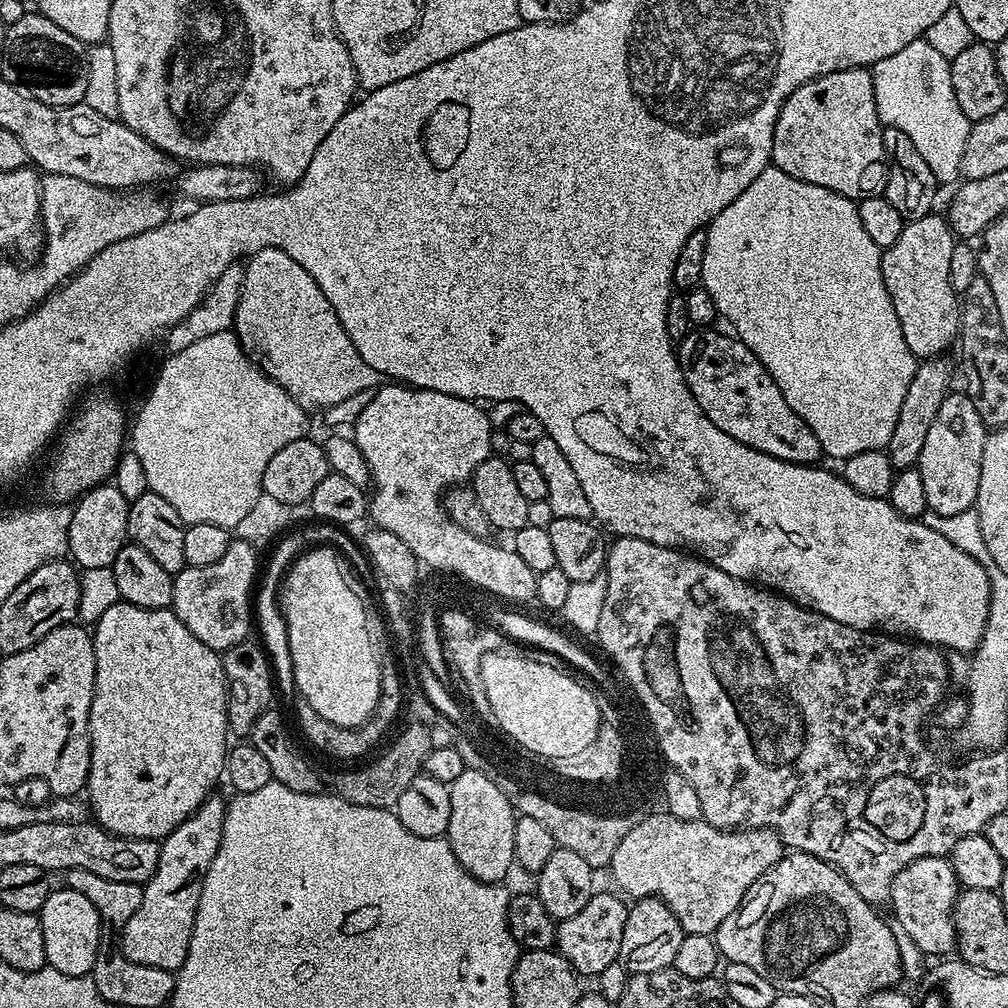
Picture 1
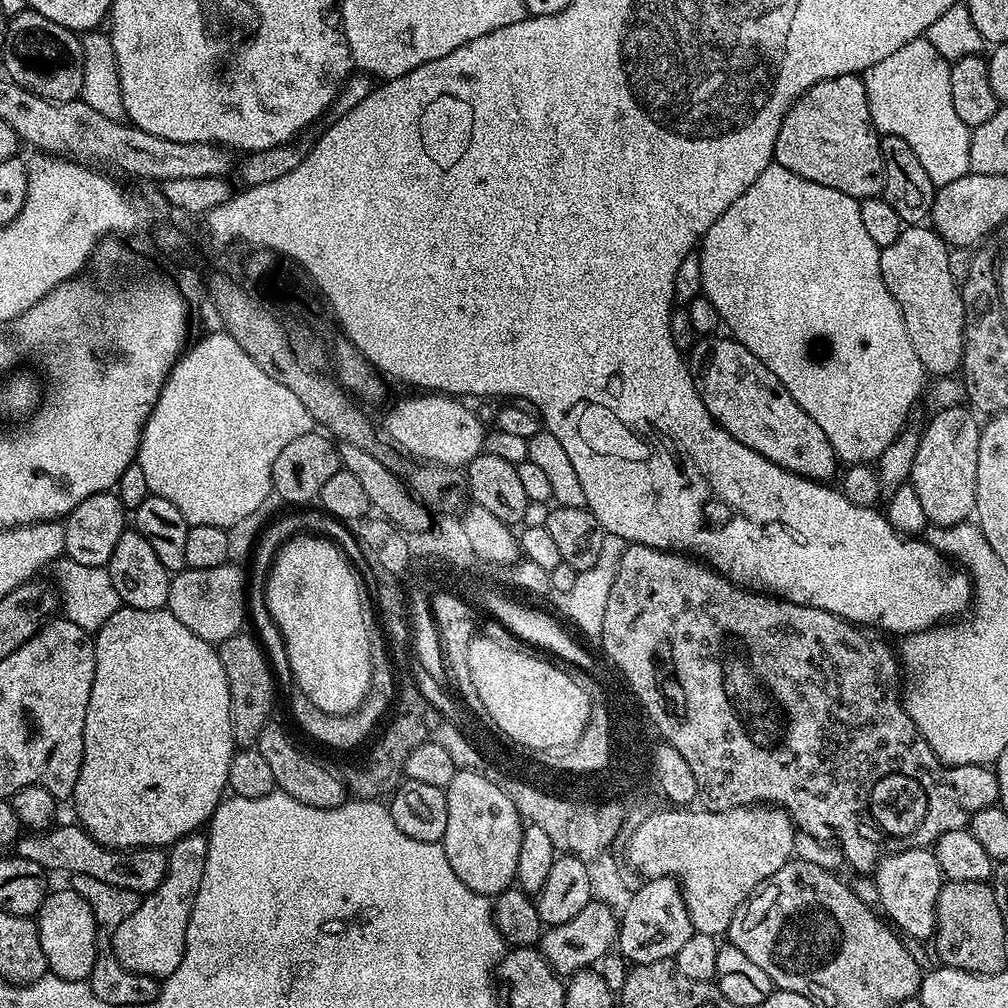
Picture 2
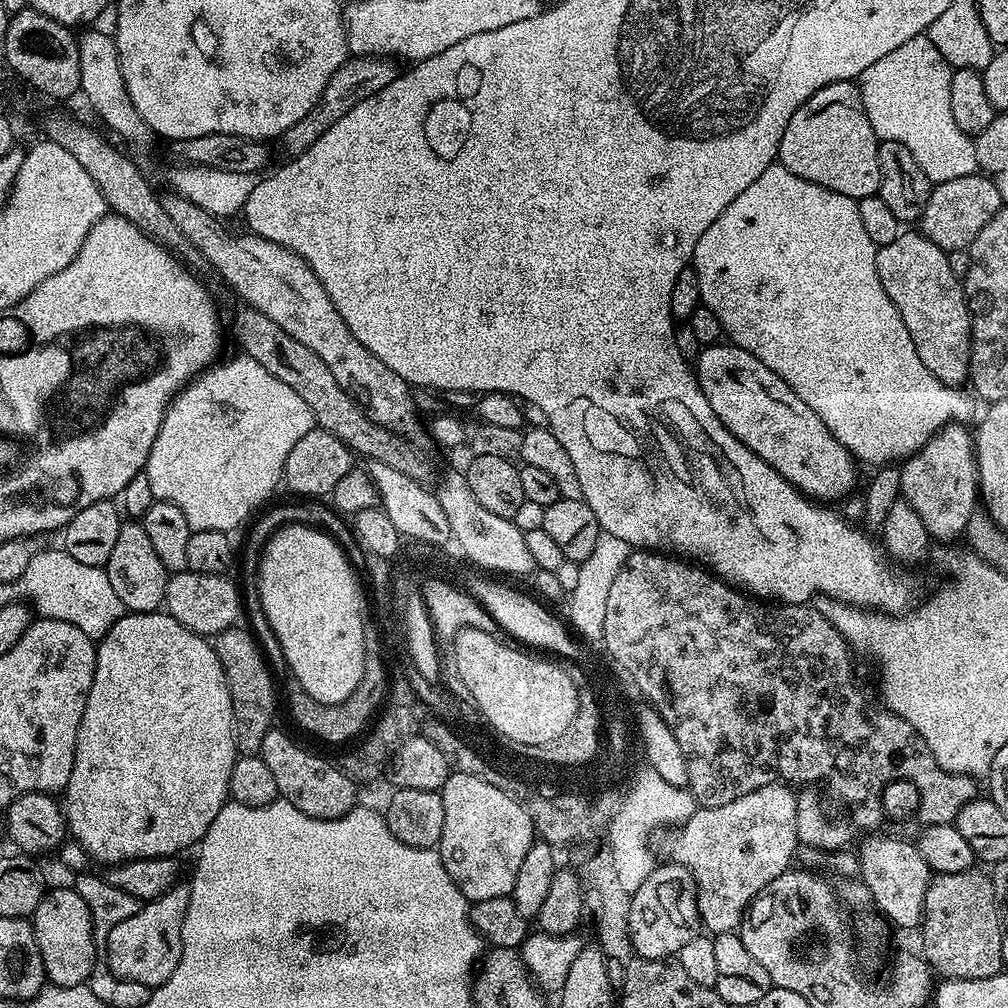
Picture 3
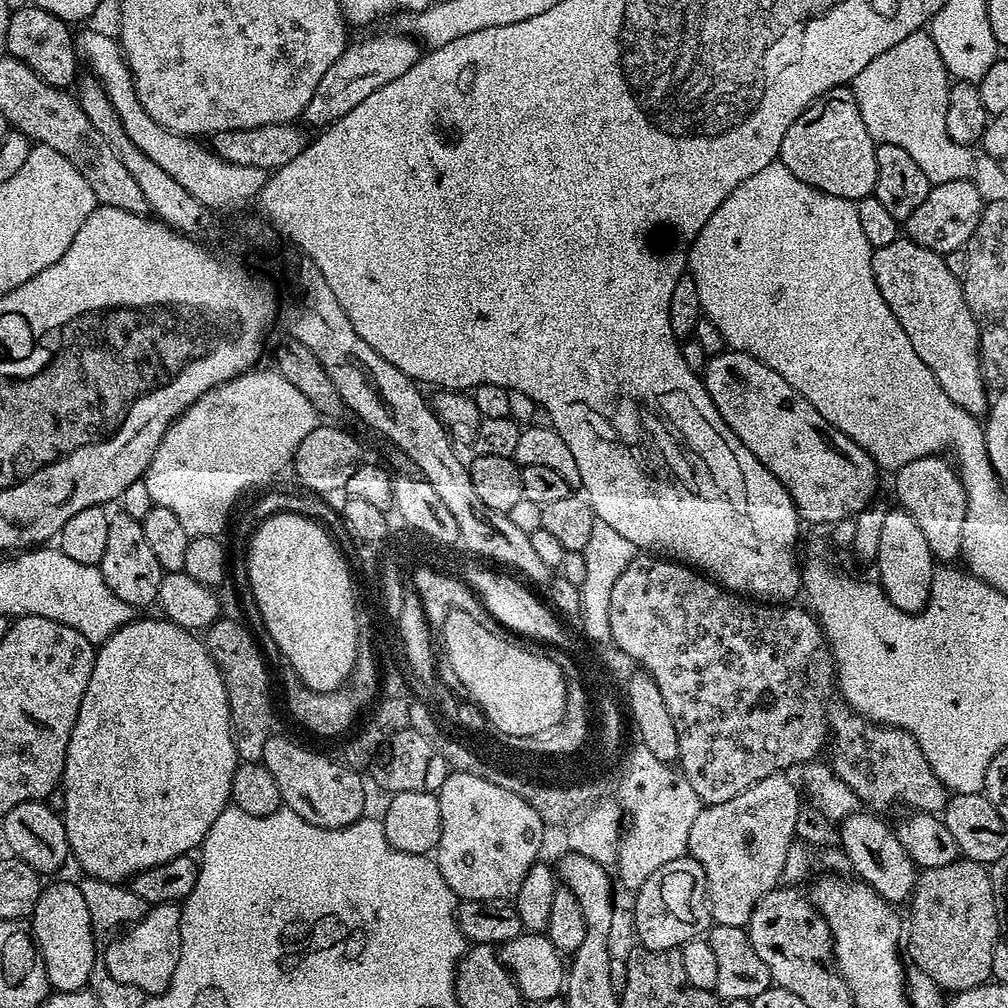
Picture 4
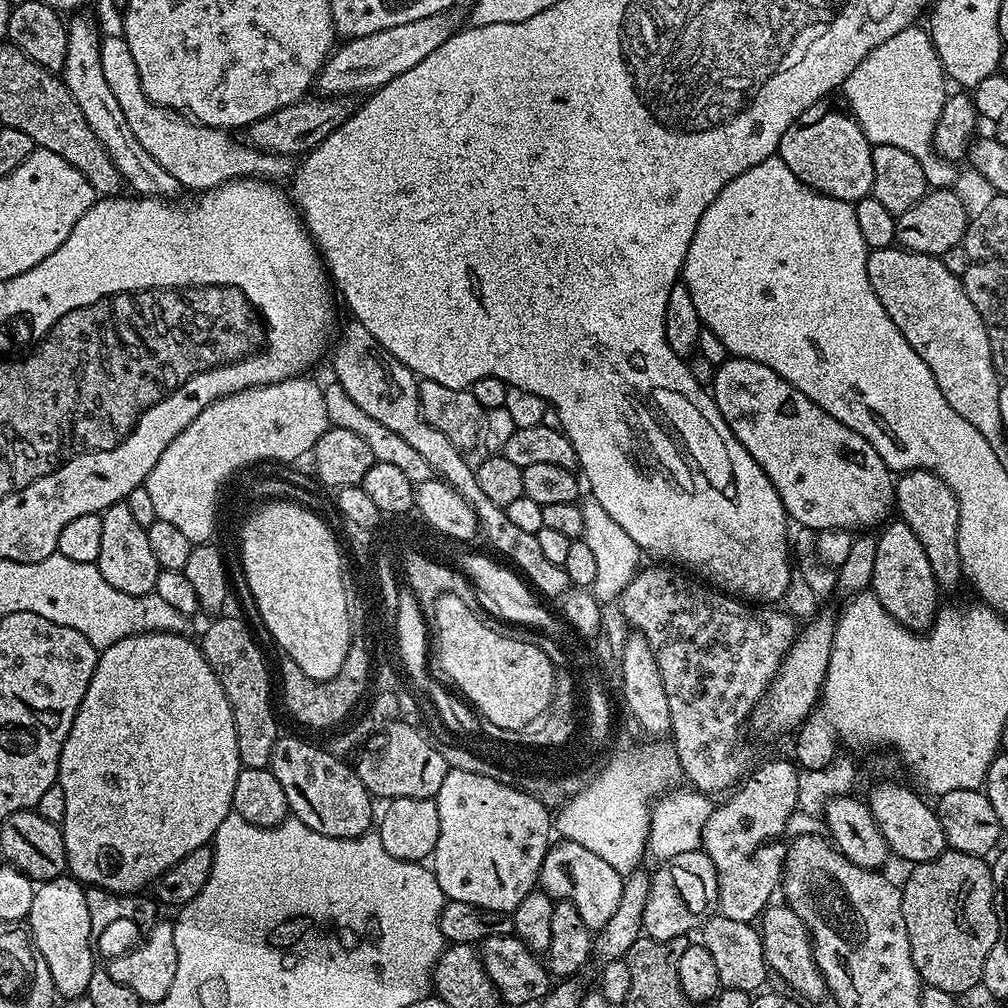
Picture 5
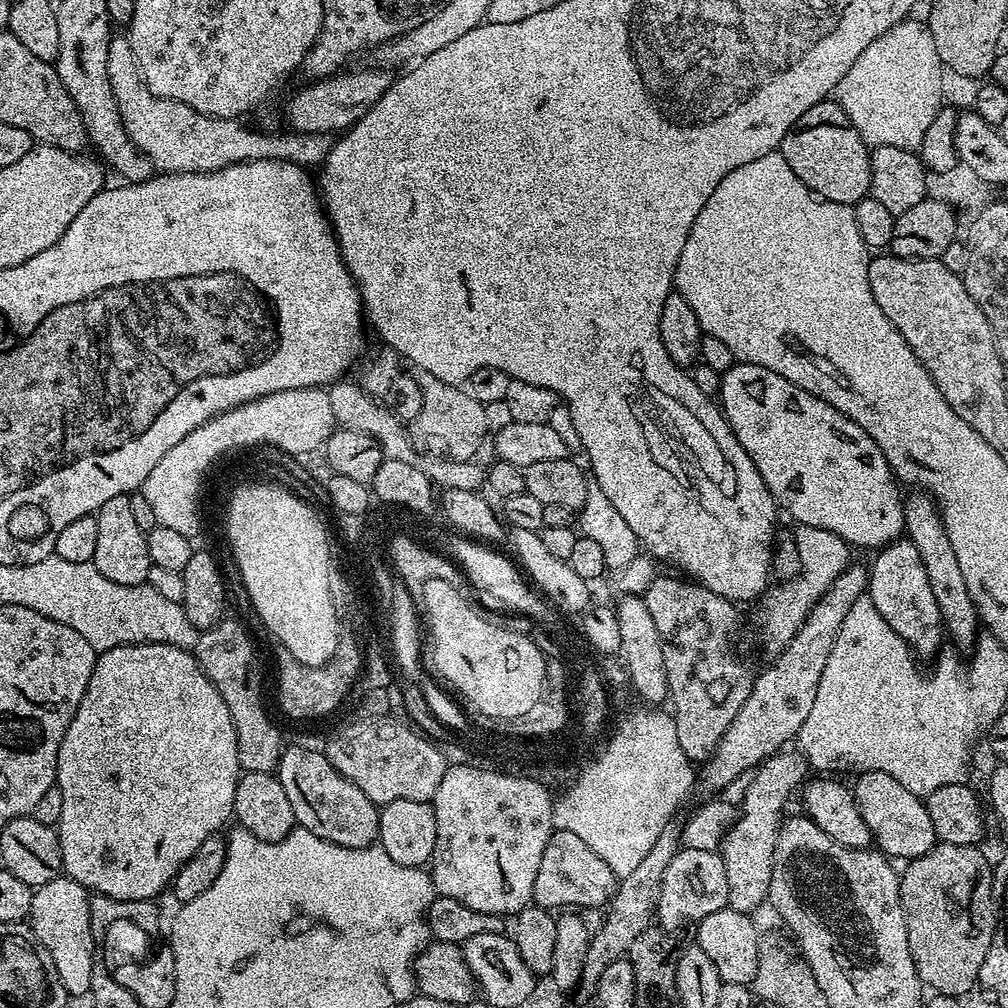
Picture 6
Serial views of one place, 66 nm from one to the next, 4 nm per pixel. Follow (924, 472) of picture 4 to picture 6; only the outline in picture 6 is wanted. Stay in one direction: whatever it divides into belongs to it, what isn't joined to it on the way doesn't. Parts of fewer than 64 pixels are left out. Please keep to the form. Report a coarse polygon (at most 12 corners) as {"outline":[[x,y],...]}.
{"outline":[[904,496],[906,539],[926,566],[947,639],[982,628],[936,501]]}

